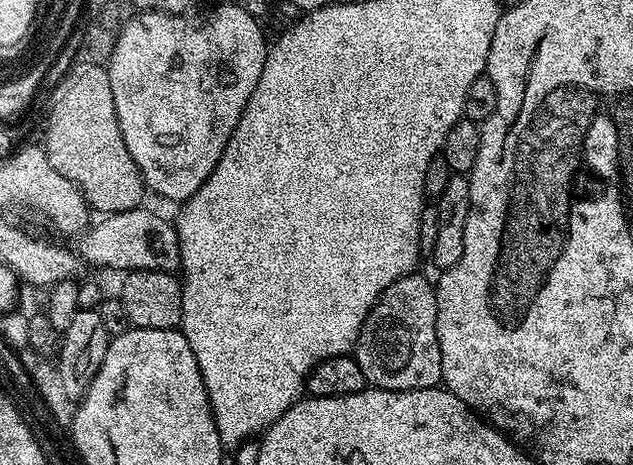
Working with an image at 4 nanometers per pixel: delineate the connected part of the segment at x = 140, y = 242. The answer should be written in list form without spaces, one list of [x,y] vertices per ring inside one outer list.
[[[138,206],[129,211],[108,213],[99,223],[94,223],[95,236],[86,235],[79,249],[79,256],[85,261],[105,268],[117,270],[119,274],[143,269],[159,269],[161,272],[178,271],[181,264],[176,227],[159,214]]]

